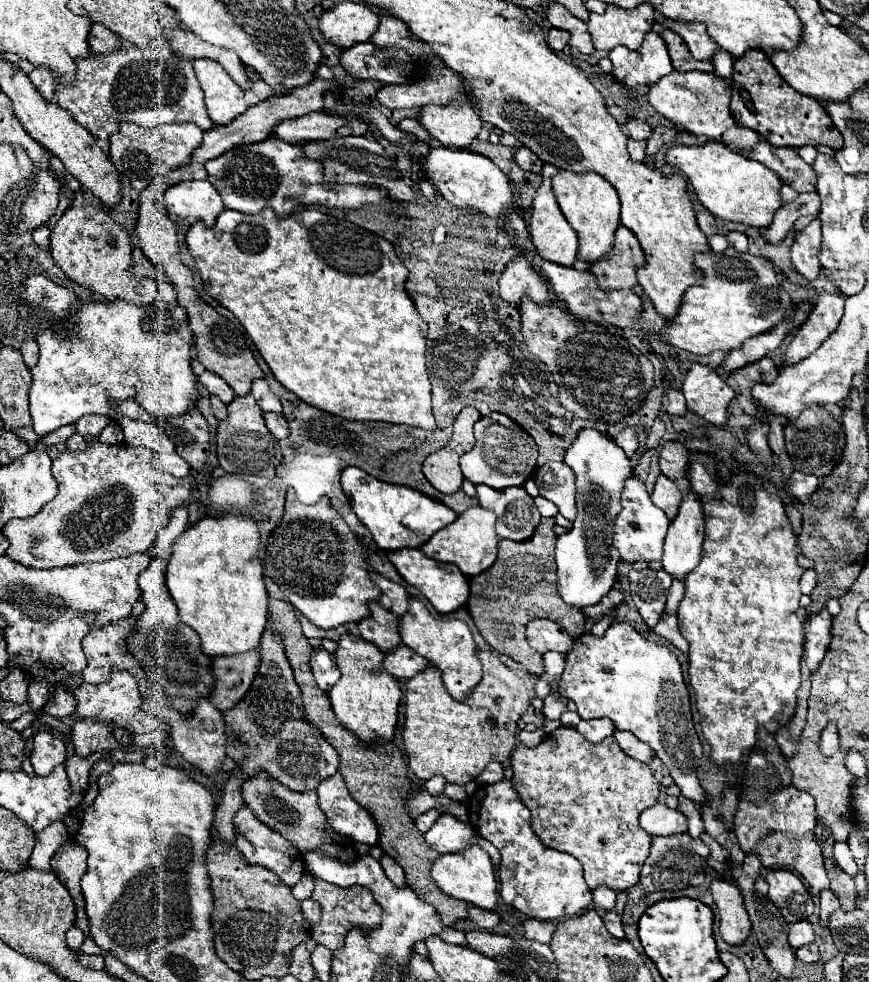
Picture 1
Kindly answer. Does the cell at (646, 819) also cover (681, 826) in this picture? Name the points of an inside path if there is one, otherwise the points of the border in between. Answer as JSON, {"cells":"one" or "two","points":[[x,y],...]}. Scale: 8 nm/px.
{"cells":"one","points":[[663,827]]}

